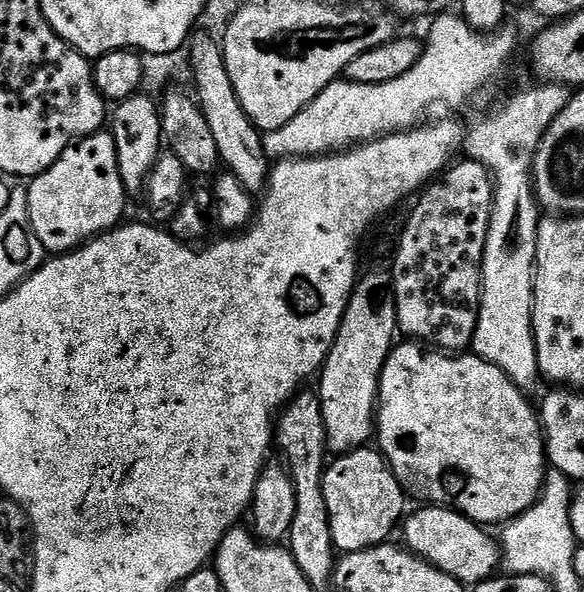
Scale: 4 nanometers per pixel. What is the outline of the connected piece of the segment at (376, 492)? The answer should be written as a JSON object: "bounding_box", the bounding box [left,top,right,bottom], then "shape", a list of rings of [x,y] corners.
{"bounding_box":[324,448,406,552],"shape":[[[361,448],[341,454],[335,461],[324,472],[324,499],[333,547],[351,552],[387,543],[392,529],[397,529],[405,517],[406,495],[383,454],[376,448]]]}

